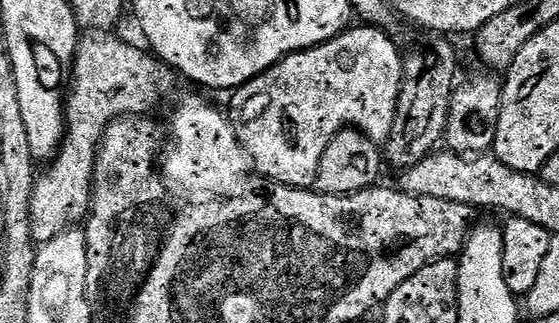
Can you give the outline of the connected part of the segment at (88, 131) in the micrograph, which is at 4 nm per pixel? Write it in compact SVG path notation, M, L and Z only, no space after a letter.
M88 33L80 40L80 46L76 49L76 58L70 64L72 70L72 88L69 89L68 95L66 91L66 130L64 133L64 141L60 145L58 154L51 160L48 172L41 174L36 180L36 188L30 192L29 202L29 217L31 219L32 227L32 241L33 244L43 245L52 240L55 235L59 235L61 231L67 231L73 225L80 225L88 218L88 212L92 205L92 178L96 172L96 152L102 141L102 137L106 133L106 129L111 125L114 120L122 119L125 117L144 117L152 111L168 94L172 91L172 78L173 72L155 54L149 53L147 50L139 51L132 43L123 43L120 39L115 39L115 34L112 33Z

